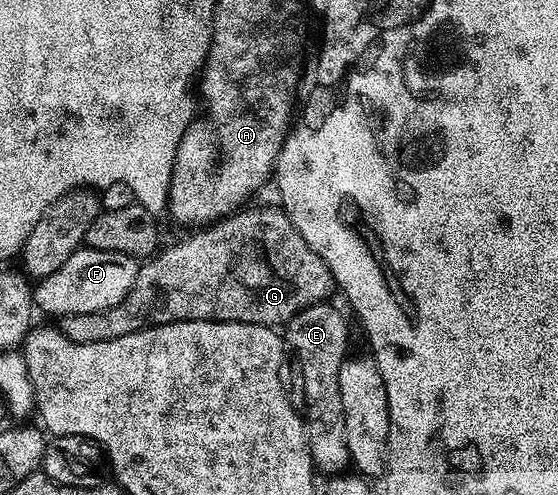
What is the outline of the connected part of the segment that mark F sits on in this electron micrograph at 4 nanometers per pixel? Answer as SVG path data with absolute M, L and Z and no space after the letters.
M80 247L75 250L53 275L42 278L33 289L33 305L36 310L48 313L52 319L65 315L85 315L89 311L105 311L109 307L117 307L125 295L129 295L129 287L137 279L140 262L129 255L121 255L117 251L101 251Z

